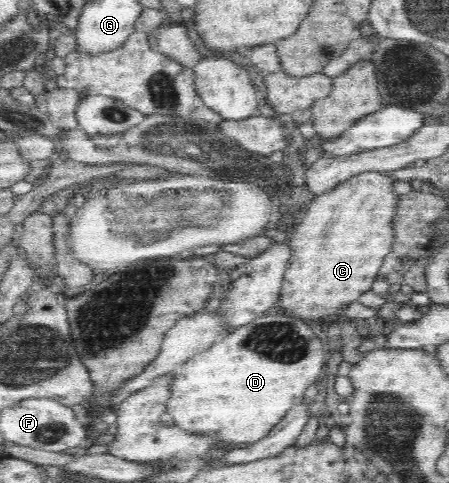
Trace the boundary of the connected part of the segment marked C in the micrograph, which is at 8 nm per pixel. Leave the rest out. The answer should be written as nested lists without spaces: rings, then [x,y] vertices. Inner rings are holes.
[[[365,171],[342,181],[335,189],[316,196],[307,203],[301,212],[301,220],[290,236],[292,255],[284,273],[282,295],[277,303],[278,307],[284,309],[284,314],[317,325],[328,314],[348,307],[349,303],[358,301],[362,293],[370,291],[396,235],[392,228],[399,199],[394,192],[396,181],[390,176],[390,172]]]

